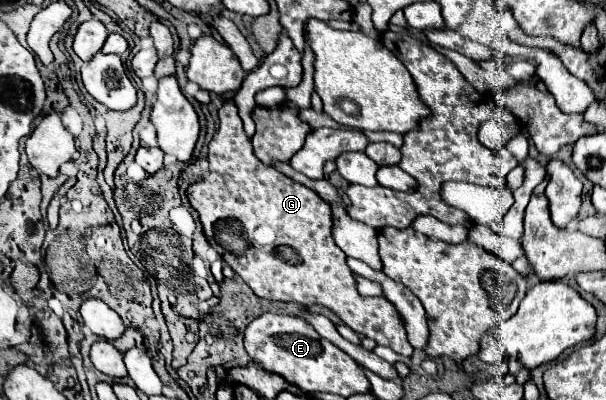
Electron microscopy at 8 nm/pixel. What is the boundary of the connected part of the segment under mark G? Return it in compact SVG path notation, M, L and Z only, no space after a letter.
M224 102L218 110L220 128L208 144L210 174L200 182L188 186L186 196L190 206L198 212L204 226L204 234L210 246L222 256L222 260L252 288L260 298L294 302L300 306L324 306L332 310L346 326L356 334L372 338L380 346L388 346L402 356L412 356L406 328L398 316L398 310L384 296L370 298L356 290L352 270L346 266L346 254L334 244L332 238L332 208L310 188L294 182L292 178L276 172L274 168L260 162L254 154L252 142L242 130L242 120L236 106Z

